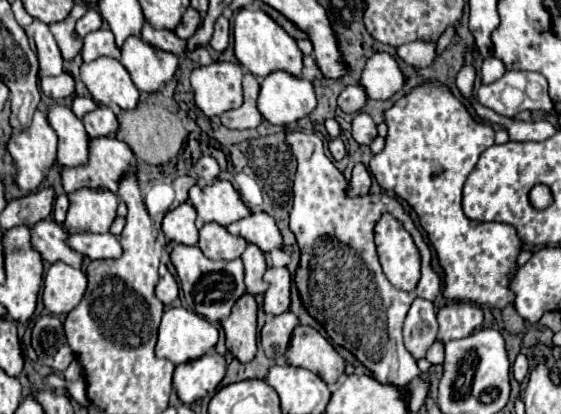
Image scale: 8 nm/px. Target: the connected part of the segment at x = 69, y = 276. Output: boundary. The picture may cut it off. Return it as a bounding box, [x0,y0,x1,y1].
[42,263,86,315]

